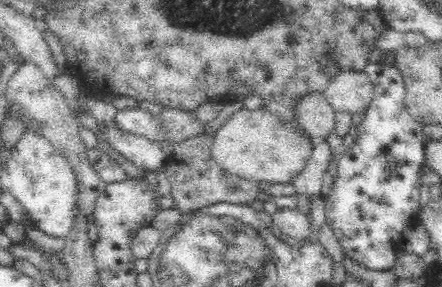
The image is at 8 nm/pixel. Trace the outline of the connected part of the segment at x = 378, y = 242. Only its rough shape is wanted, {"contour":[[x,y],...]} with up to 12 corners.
{"contour":[[403,76],[372,99],[324,199],[345,254],[391,270],[420,210],[422,125]]}

